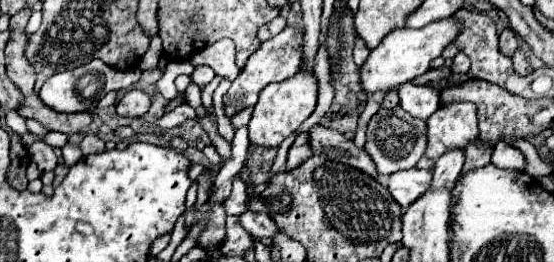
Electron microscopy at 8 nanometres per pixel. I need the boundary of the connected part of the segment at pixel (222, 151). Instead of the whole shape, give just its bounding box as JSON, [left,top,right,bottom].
[196,116,231,160]

